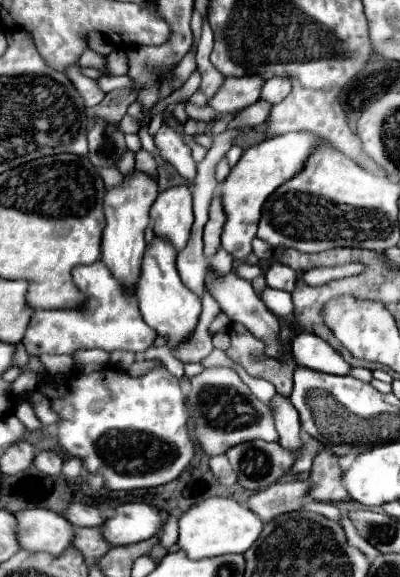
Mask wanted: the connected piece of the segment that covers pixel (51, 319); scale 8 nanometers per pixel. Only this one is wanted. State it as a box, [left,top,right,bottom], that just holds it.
[23,261,155,355]

